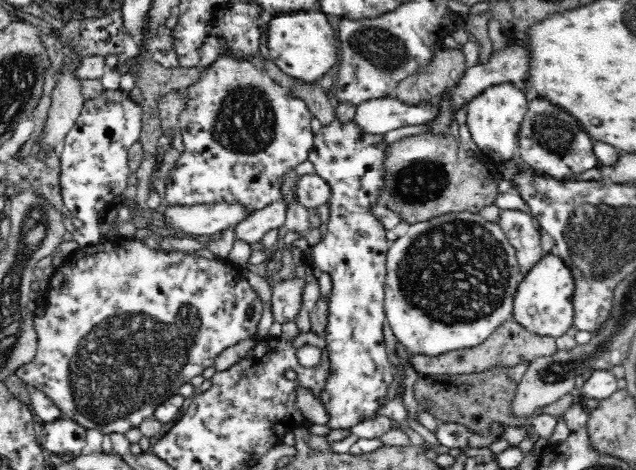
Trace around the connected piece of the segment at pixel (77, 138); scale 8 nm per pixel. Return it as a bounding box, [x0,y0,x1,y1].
[60,90,145,247]

